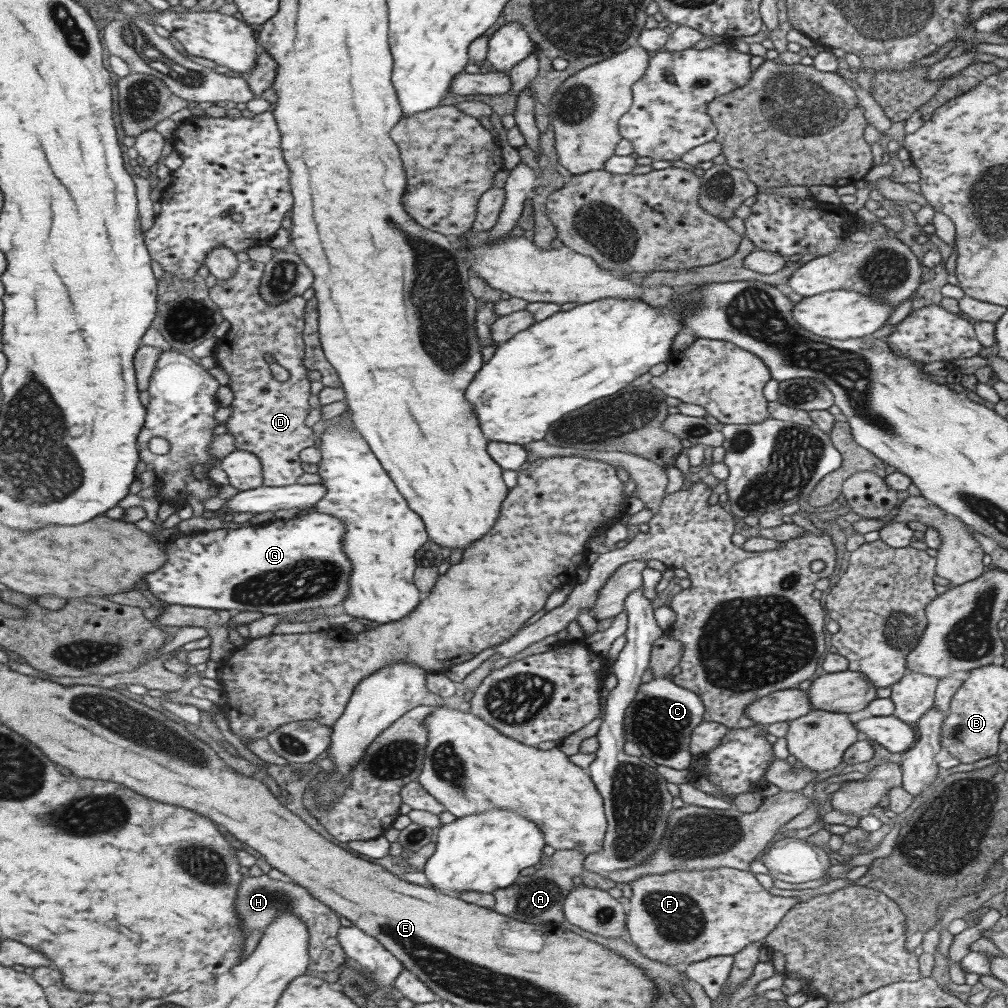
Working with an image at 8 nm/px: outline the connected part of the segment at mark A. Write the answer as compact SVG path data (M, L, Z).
M580 849L557 850L552 856L545 857L542 868L536 869L534 874L528 876L518 875L512 885L496 889L493 892L496 904L493 908L496 912L511 916L520 922L539 925L556 925L565 921L562 910L566 895L574 889L572 878L580 876L584 870L586 853Z

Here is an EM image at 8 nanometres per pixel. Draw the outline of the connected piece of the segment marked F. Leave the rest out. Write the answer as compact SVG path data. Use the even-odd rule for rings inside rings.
M736 868L678 869L664 874L650 874L632 881L632 896L628 905L626 928L631 942L648 958L674 966L681 962L692 964L711 956L735 955L754 941L764 940L771 930L800 897L772 895L764 889L754 873Z

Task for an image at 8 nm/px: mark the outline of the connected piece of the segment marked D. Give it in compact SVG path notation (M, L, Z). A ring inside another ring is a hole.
M251 259L239 262L234 275L228 279L217 279L216 285L209 288L209 295L216 306L220 308L225 320L230 322L229 331L218 339L214 357L217 366L230 376L227 386L232 390L234 399L229 405L232 415L223 424L221 431L234 436L235 450L246 450L256 454L262 462L264 474L263 485L271 487L285 487L296 484L296 479L304 474L300 452L302 449L314 446L314 432L312 427L307 426L306 417L311 410L308 403L310 393L310 379L307 377L309 371L305 367L305 346L303 330L305 327L305 300L302 295L296 295L288 301L272 306L262 300L260 295L260 280L263 276L265 264ZM270 354L282 368L290 373L288 380L276 380L276 376L270 371L270 364L264 358Z

